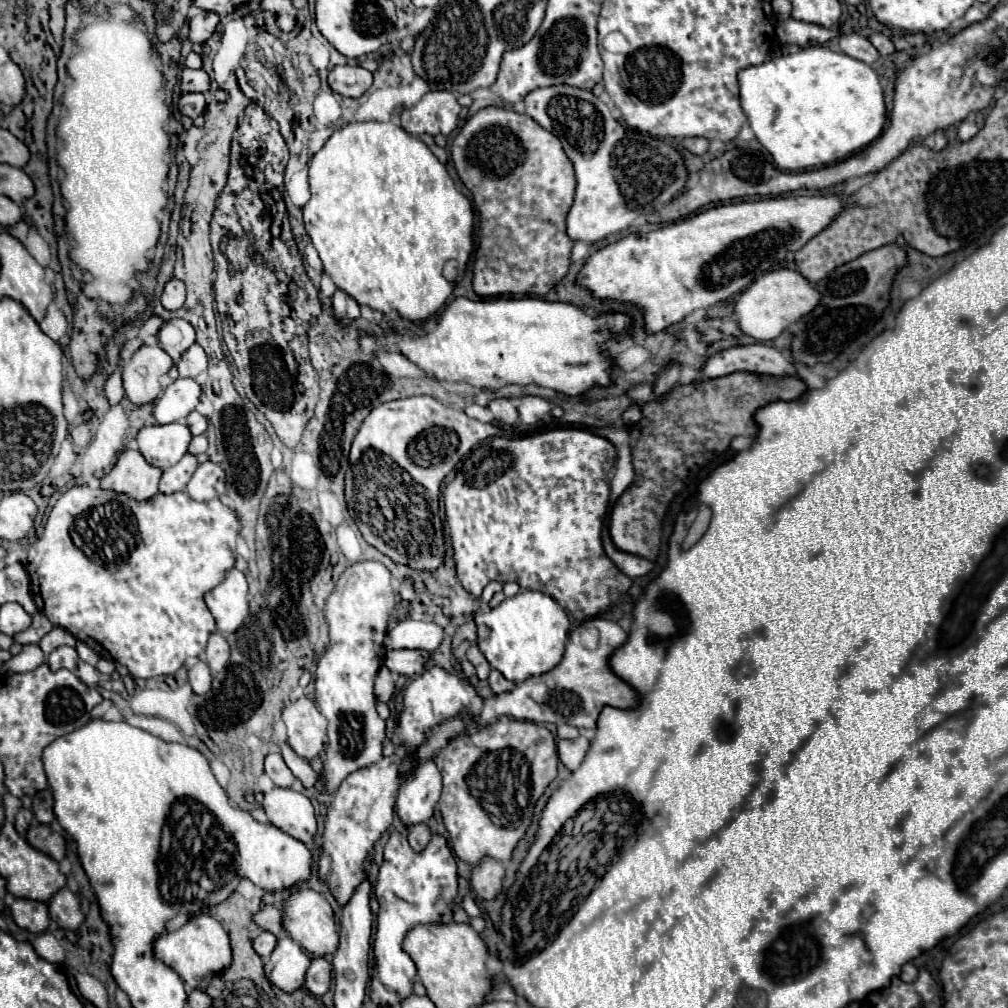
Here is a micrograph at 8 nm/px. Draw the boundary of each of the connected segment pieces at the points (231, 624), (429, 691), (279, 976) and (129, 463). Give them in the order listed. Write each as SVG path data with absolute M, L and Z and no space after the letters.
M237 568L229 570L225 580L205 594L205 602L217 620L217 628L231 634L239 630L249 616L247 580Z
M433 666L419 678L411 680L411 684L405 690L403 700L405 700L405 710L399 716L399 726L397 726L395 738L393 738L395 746L401 744L401 748L403 746L419 746L423 740L423 732L427 728L443 722L445 718L457 716L461 710L469 710L472 714L477 714L481 711L482 706L482 698L465 678L449 674L439 666Z
M281 938L271 954L271 960L265 964L265 974L273 986L291 994L303 988L309 964L311 958L297 942L291 938Z
M125 450L113 470L101 478L101 488L123 492L135 500L149 500L157 494L161 470L151 466L141 452Z

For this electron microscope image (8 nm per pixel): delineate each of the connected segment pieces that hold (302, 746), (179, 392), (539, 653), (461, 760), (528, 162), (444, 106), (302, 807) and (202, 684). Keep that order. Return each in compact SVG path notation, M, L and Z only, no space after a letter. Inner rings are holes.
M299 698L283 710L283 722L287 726L287 742L293 752L305 760L313 760L323 750L323 738L327 720L309 698Z
M177 378L171 382L159 402L153 408L153 414L159 424L169 424L187 418L195 410L201 398L201 386L193 378Z
M533 590L519 592L489 612L477 612L475 624L479 630L479 650L491 668L517 684L529 676L545 674L561 662L571 628L567 612L551 596Z
M499 718L495 724L479 730L473 736L457 736L447 748L435 756L435 764L443 776L443 794L439 800L443 824L449 830L449 842L455 854L469 866L479 866L483 858L509 862L517 842L525 836L533 820L537 800L545 794L547 786L557 778L557 744L553 734L529 720Z
M483 108L467 120L451 146L451 158L463 184L471 190L481 216L479 246L473 266L473 290L483 296L537 294L545 296L569 268L573 242L565 234L565 216L573 204L575 174L559 138L543 130L525 114L503 108Z
M427 92L411 110L401 112L401 126L411 136L449 134L457 128L459 110L461 106L451 92Z
M273 788L269 794L265 794L261 806L273 826L285 834L291 834L303 844L313 844L317 822L313 816L313 806L305 794L289 788Z
M199 660L189 668L189 684L191 684L195 694L209 692L209 688L211 688L211 672L209 672L209 666L205 662Z

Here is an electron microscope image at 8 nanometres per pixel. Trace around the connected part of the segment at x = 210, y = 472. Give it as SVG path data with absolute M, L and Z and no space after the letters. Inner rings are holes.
M211 460L199 464L193 478L187 484L187 494L193 500L213 500L225 494L225 474L223 468Z

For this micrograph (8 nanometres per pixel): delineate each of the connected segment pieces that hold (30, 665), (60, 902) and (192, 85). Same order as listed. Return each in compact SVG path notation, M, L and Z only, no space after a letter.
M27 644L23 646L23 650L13 656L11 660L7 660L1 668L1 672L5 674L19 674L19 672L29 672L35 670L38 666L45 662L45 654L40 651L37 644Z
M67 886L63 890L59 890L57 896L53 896L49 900L47 906L49 906L51 920L57 922L59 928L77 930L81 926L81 922L85 920L85 916L79 912L79 900L77 900L77 896Z
M185 68L181 74L181 90L183 92L207 92L209 90L209 76L205 70L191 70Z

